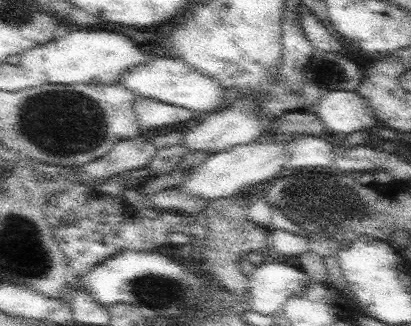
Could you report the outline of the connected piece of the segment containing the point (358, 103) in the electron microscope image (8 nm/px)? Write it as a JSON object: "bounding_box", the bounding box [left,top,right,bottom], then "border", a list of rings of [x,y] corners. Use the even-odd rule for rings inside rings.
{"bounding_box":[316,90,380,134],"border":[[[332,90],[316,103],[316,114],[331,132],[354,134],[364,128],[377,128],[380,121],[374,109],[358,91]]]}

